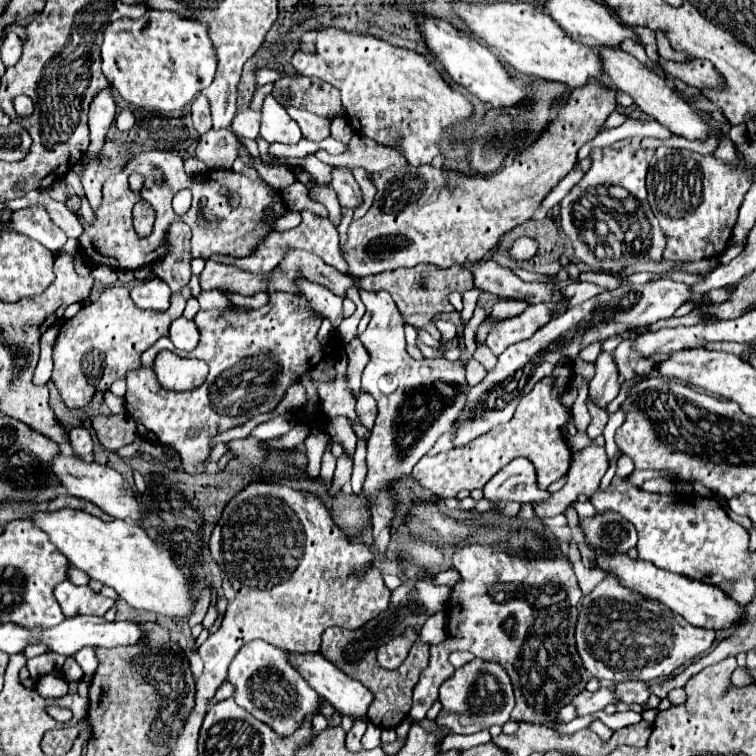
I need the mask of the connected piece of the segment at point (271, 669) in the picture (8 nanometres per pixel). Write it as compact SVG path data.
M263 640L247 642L247 646L235 654L229 666L229 682L235 684L235 702L281 736L293 734L299 722L315 712L319 700L317 692L311 690L299 672L287 662L287 656Z

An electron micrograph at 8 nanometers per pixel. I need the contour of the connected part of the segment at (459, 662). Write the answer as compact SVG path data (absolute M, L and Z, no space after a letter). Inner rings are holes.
M455 650L455 652L451 652L449 654L449 662L455 666L455 668L461 668L465 662L469 662L469 660L473 660L475 656L471 654L471 652L463 652L463 650Z

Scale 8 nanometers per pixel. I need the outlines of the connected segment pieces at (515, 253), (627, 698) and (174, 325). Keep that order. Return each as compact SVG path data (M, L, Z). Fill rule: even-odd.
M519 236L511 242L509 246L509 256L515 260L515 262L521 262L521 260L531 260L535 254L537 254L537 248L539 248L539 242L535 238L529 238L529 236Z
M635 680L613 684L613 690L615 690L615 696L619 698L617 702L621 702L621 704L641 704L641 706L645 706L645 702L649 698L647 684L635 682Z
M181 316L175 322L171 322L169 338L173 340L177 350L193 350L199 342L199 330L193 320L187 320L185 316Z

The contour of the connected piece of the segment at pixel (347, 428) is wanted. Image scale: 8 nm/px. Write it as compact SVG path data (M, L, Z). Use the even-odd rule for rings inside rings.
M335 416L331 418L329 422L329 436L333 438L333 442L341 442L345 452L353 454L355 452L355 444L357 444L357 436L355 436L355 430L349 422L347 416Z

